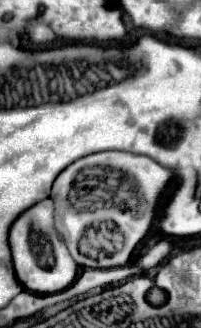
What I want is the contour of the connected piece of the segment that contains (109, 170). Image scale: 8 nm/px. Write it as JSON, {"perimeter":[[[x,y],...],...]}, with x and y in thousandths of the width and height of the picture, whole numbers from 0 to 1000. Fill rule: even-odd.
{"perimeter":[[[622,460],[463,466],[303,521],[254,576],[254,607],[274,619],[274,692],[383,808],[502,820],[632,808],[692,735],[741,710],[751,680],[791,649],[791,607],[841,576],[861,540],[861,515],[791,503],[751,479]],[[493,680],[562,680],[582,704],[602,704],[612,753],[582,771],[542,777],[542,759],[443,765],[453,777],[403,765],[423,704]]]}

